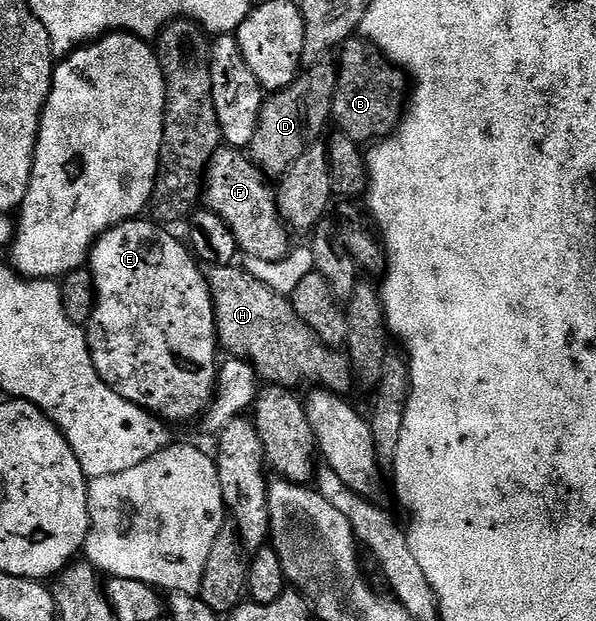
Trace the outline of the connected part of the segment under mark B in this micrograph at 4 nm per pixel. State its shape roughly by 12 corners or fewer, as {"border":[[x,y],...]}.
{"border":[[368,41],[338,49],[331,102],[336,129],[355,144],[395,131],[405,76]]}

